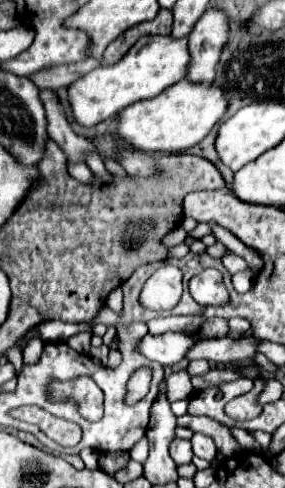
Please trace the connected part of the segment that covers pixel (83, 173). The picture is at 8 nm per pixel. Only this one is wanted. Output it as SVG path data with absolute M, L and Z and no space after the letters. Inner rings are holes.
M69 162L67 164L67 170L69 170L69 174L74 179L83 184L87 184L87 180L91 180L91 176L93 176L93 172L89 170L89 166L85 162L79 162L79 164L77 162Z

